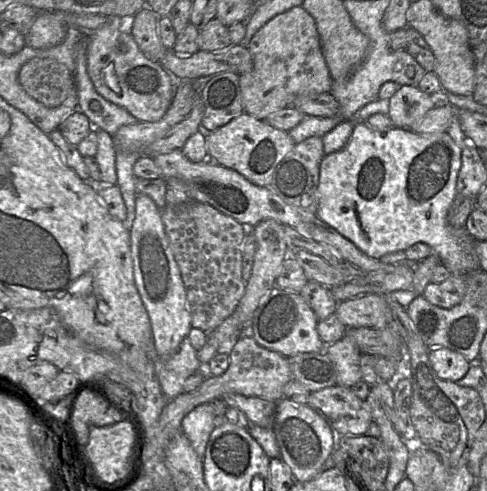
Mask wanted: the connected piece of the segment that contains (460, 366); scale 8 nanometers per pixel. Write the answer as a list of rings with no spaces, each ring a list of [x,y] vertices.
[[[445,347],[431,349],[429,360],[439,378],[452,382],[462,379],[471,366],[462,354]]]

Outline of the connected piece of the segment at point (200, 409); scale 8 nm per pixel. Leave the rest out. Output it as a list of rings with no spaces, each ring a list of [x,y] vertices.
[[[210,403],[195,407],[184,416],[181,423],[182,432],[197,455],[203,459],[210,434],[216,427],[215,415]]]

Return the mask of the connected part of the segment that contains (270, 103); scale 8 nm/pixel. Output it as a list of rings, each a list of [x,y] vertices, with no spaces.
[[[303,6],[293,7],[273,17],[245,45],[252,55],[254,66],[250,72],[239,75],[244,113],[266,121],[270,114],[292,106],[300,95],[330,92],[333,80],[322,52],[316,21]]]

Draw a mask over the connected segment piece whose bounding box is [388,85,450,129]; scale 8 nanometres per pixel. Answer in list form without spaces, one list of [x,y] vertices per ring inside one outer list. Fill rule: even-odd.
[[[401,86],[395,94],[390,98],[389,113],[392,125],[394,127],[410,129],[417,121],[419,121],[429,110],[437,105],[450,104],[448,101],[444,103],[437,96],[430,96],[422,92],[417,86]]]

